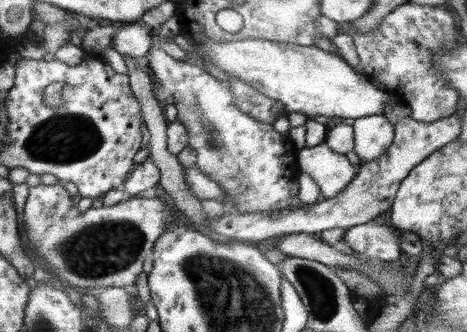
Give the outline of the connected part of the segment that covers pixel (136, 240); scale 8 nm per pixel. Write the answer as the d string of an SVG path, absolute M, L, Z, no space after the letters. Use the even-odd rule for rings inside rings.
M61 184L33 186L23 206L25 223L19 235L21 239L29 240L37 258L58 275L57 279L67 280L80 291L89 286L132 290L142 273L143 262L151 256L153 245L166 226L178 218L187 220L179 210L171 213L171 208L160 197L126 197L113 206L90 207L85 212L73 207L71 201L71 191Z

